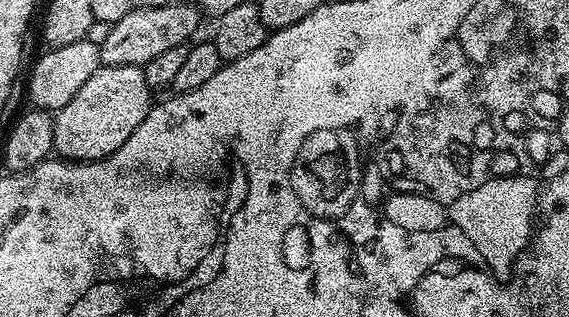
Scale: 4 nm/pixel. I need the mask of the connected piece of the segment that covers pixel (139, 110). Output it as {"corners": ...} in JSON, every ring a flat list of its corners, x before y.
{"corners":[[102,65,68,99,63,109,53,114,54,118,54,153,59,158,75,163,83,161,99,161,112,155,124,143,128,143,128,135,144,123,150,114,152,91,144,79,141,65,128,67,112,67]]}

